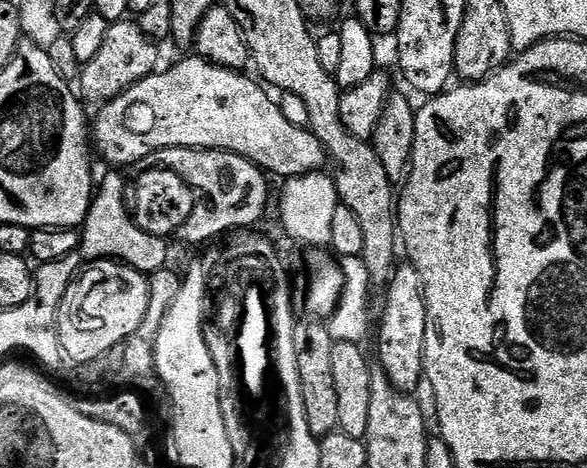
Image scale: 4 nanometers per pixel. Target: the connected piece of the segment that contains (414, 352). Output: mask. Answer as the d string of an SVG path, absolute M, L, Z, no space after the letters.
M411 263L397 264L392 280L386 286L384 314L380 317L380 338L376 345L380 348L379 360L392 382L405 393L415 394L420 381L425 380L424 336L426 335L426 299L422 287L422 275Z

